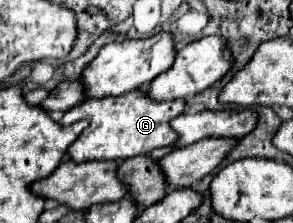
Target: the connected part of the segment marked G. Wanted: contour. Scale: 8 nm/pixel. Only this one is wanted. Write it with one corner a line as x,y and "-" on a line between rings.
132,90
122,96
104,96
104,98
86,98
82,104
70,108
60,124
74,124
88,118
90,126
80,134
80,138
68,148
68,154
74,162
86,160
126,160
132,156
148,154
156,148
174,146
178,134
172,130
170,120
182,114
186,100
156,102
142,90

